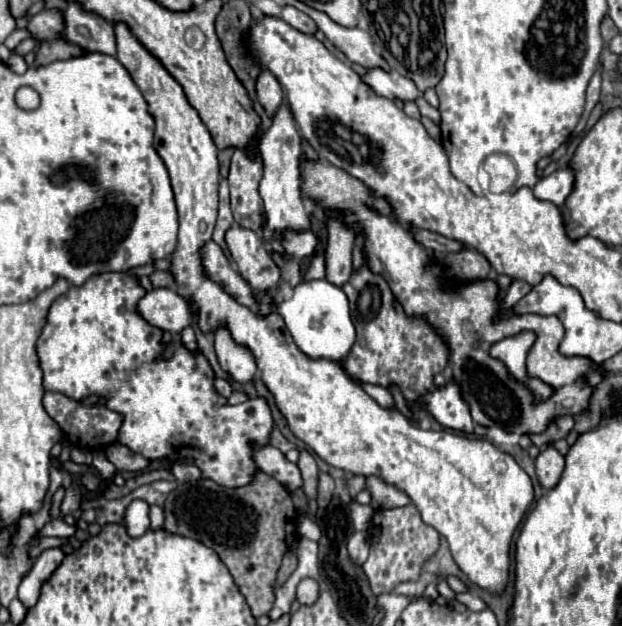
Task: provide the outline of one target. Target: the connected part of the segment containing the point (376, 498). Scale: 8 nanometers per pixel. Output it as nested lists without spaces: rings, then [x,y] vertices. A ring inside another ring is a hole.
[[[367,476],[367,490],[371,492],[371,506],[374,511],[381,508],[397,508],[397,506],[407,506],[411,500],[405,492],[401,492],[399,488],[395,488],[393,484],[383,482],[377,476]]]

